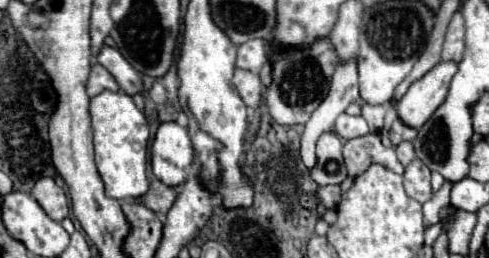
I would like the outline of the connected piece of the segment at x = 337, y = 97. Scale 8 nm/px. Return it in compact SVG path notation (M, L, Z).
M355 59L339 65L335 69L331 89L327 97L321 101L321 105L315 109L311 119L305 123L305 131L301 135L301 159L307 169L315 167L315 143L317 139L333 131L335 119L359 99L357 89L357 63Z

